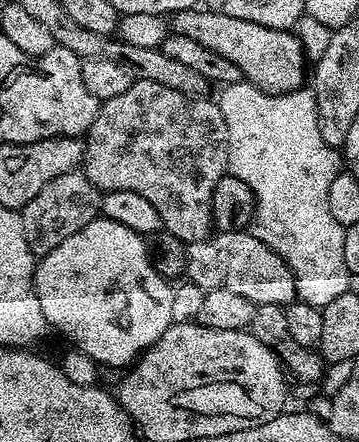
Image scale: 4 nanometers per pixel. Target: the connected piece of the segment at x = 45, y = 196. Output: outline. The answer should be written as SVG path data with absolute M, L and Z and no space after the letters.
M79 169L69 171L56 181L48 181L28 205L20 208L24 221L24 238L28 241L28 249L35 257L41 257L52 253L56 245L64 245L72 233L80 233L84 225L88 225L93 219L99 218L102 209L103 192L88 181L85 171Z

